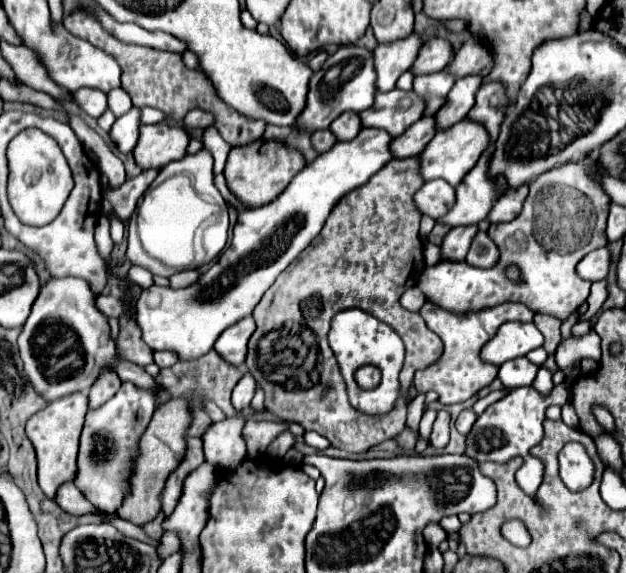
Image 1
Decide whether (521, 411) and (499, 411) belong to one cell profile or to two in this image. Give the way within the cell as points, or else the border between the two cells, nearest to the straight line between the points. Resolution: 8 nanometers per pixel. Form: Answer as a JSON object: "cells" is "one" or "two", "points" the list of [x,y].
{"cells":"one","points":[[510,414]]}

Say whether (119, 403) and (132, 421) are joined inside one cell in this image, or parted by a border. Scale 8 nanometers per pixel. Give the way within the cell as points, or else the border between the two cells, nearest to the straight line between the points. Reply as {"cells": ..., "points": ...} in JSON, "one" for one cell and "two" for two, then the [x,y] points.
{"cells":"one","points":[[125,405]]}

